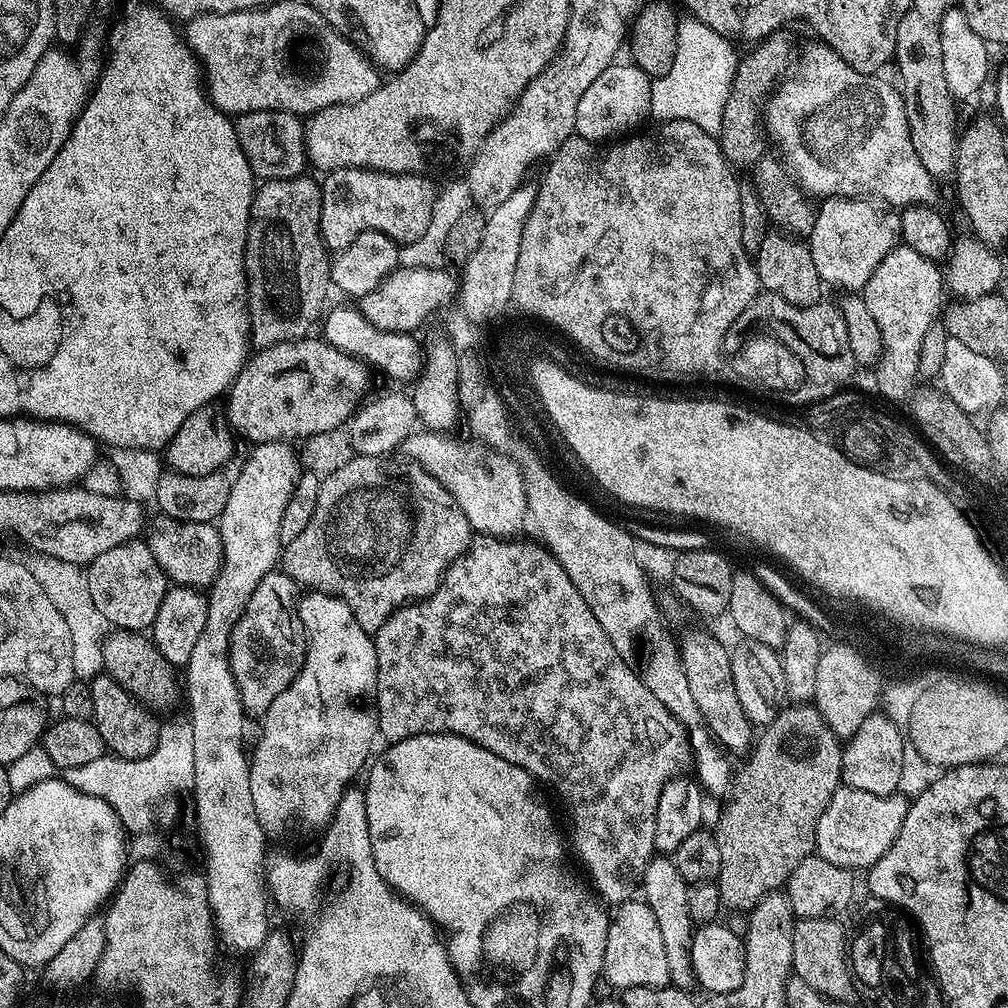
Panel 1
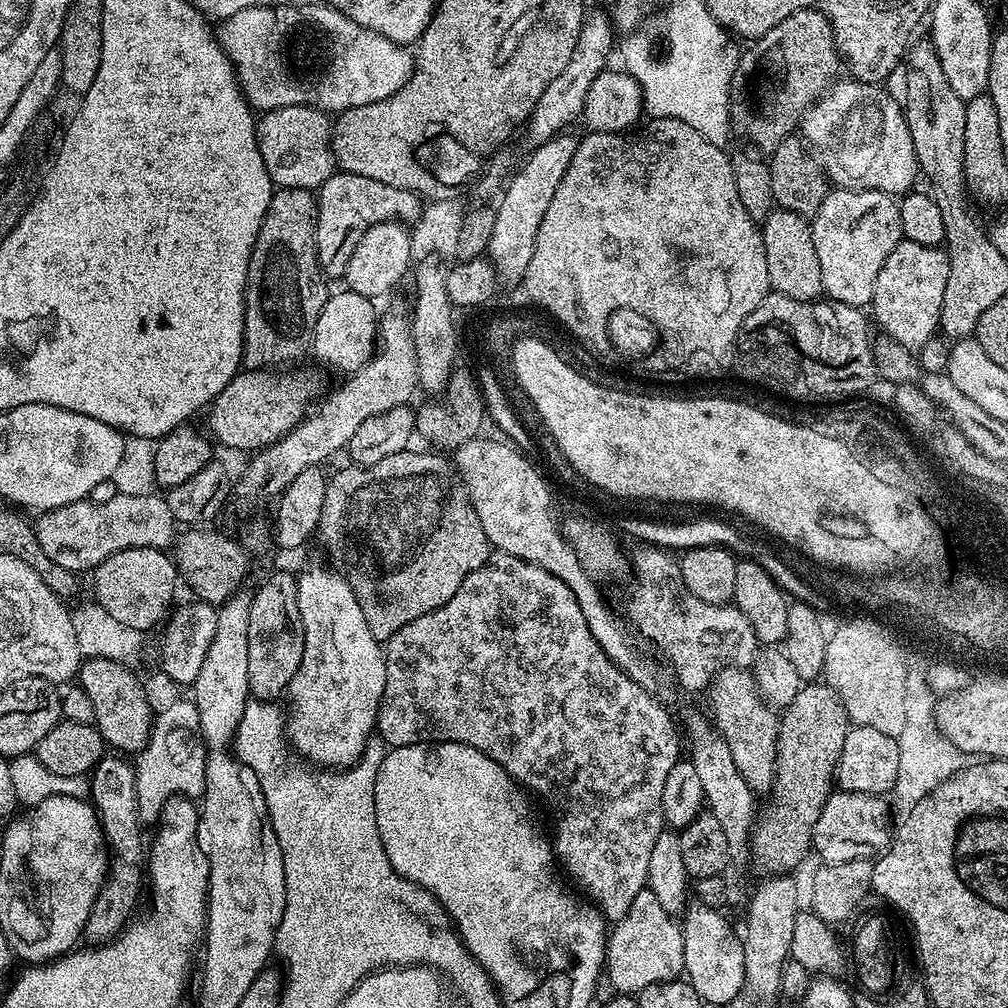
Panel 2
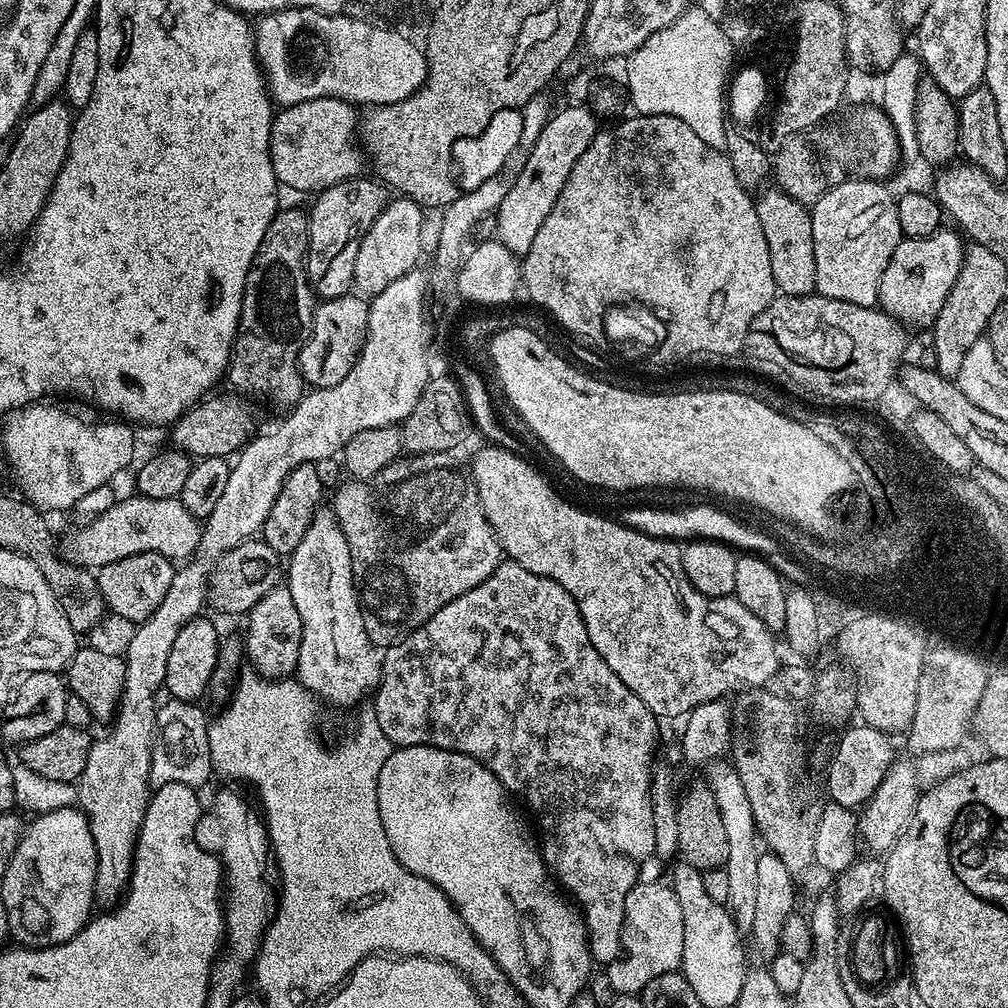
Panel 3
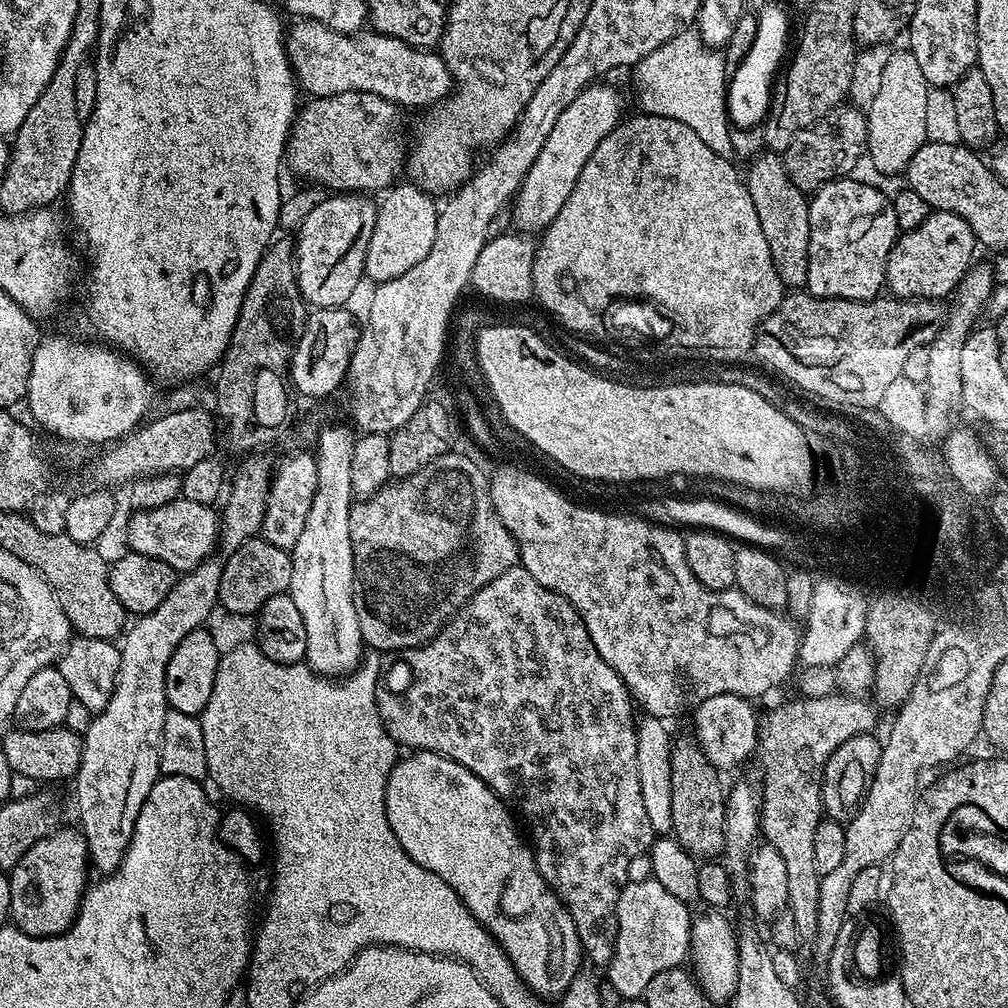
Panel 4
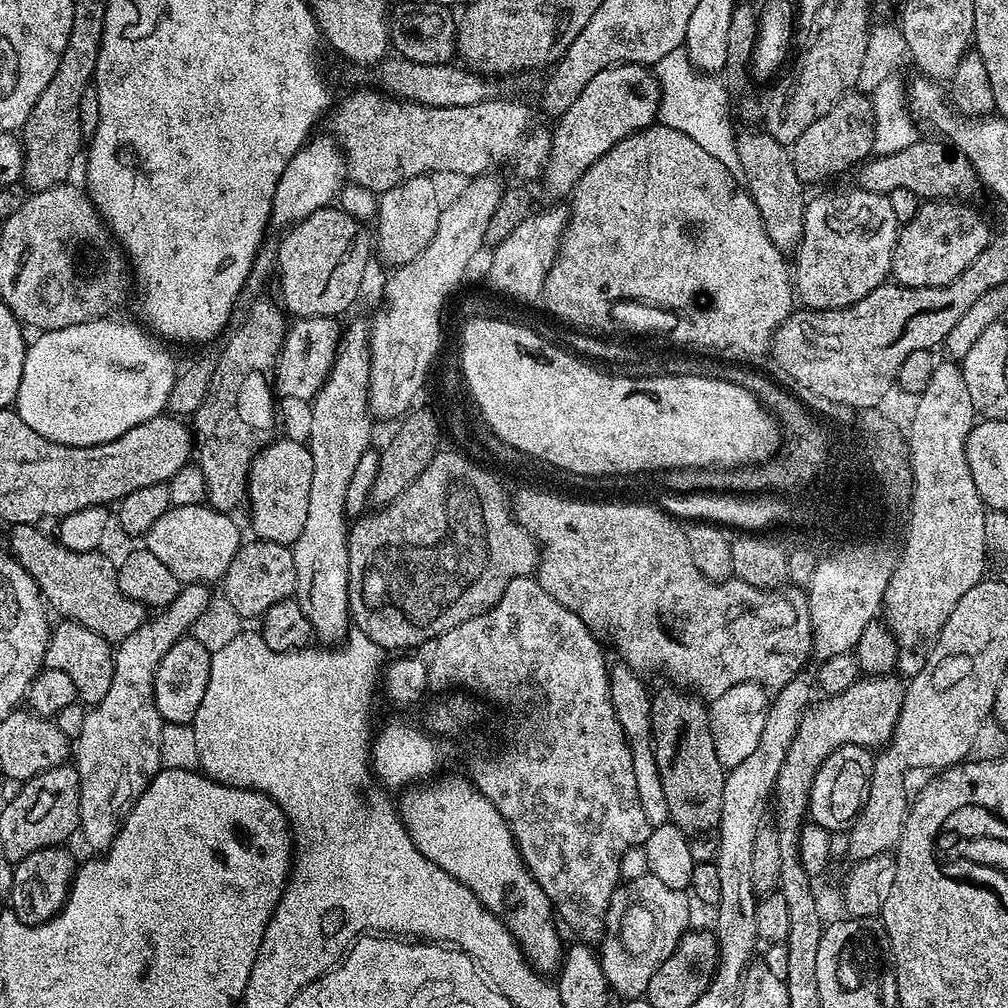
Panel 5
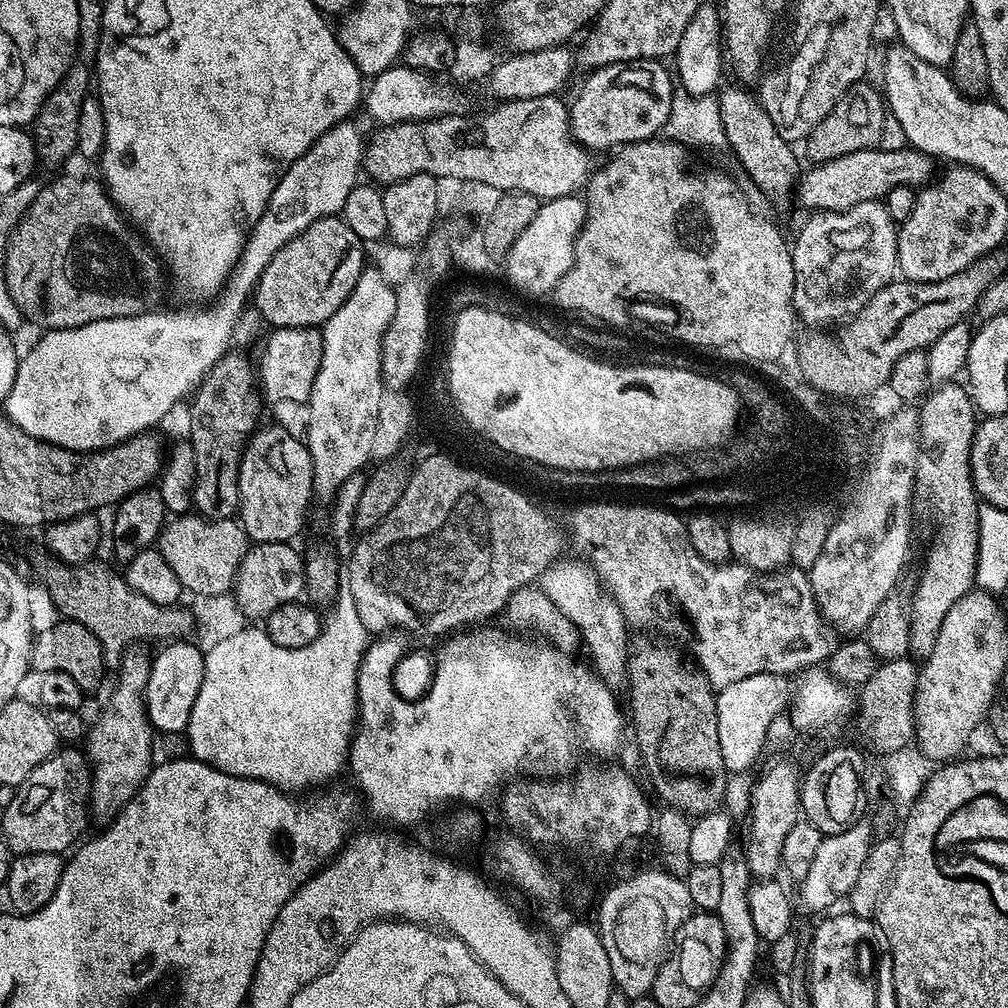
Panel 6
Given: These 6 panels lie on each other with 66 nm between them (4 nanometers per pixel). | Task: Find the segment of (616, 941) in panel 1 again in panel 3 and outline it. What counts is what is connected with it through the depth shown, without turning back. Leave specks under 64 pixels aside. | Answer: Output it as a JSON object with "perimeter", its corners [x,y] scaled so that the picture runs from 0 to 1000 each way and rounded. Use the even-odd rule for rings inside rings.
{"perimeter":[[[632,875],[621,887],[621,907],[617,923],[617,947],[614,952],[602,957],[605,978],[617,988],[630,988],[649,970],[662,964],[670,964],[677,954],[677,931],[679,912],[677,899],[662,876],[639,877]]]}

